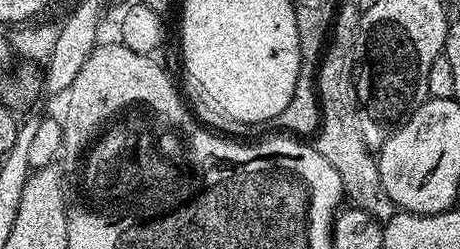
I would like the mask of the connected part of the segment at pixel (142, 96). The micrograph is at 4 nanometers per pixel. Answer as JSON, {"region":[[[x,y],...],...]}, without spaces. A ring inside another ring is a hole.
{"region":[[[104,41],[95,46],[66,92],[68,116],[62,119],[65,148],[87,148],[88,135],[95,136],[102,124],[131,103],[176,107],[176,102],[182,98],[181,92],[176,91],[171,77],[154,60],[152,55],[134,53],[134,49],[119,41]]]}

